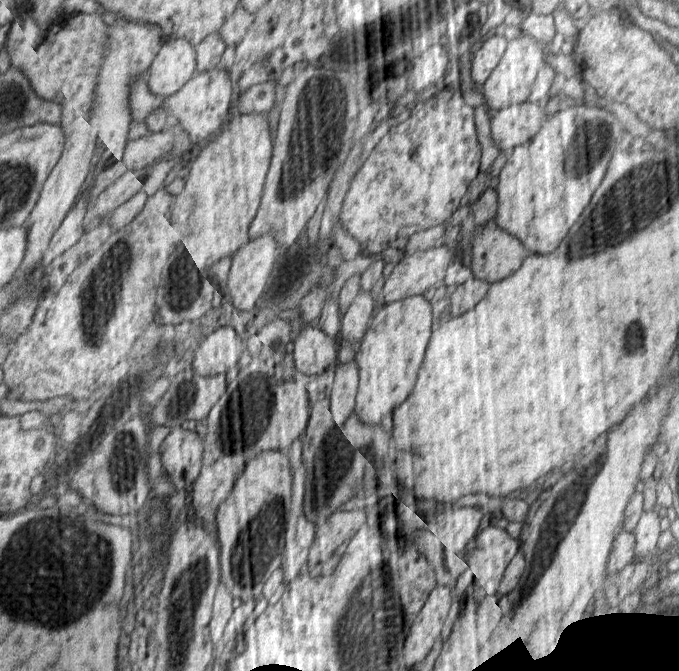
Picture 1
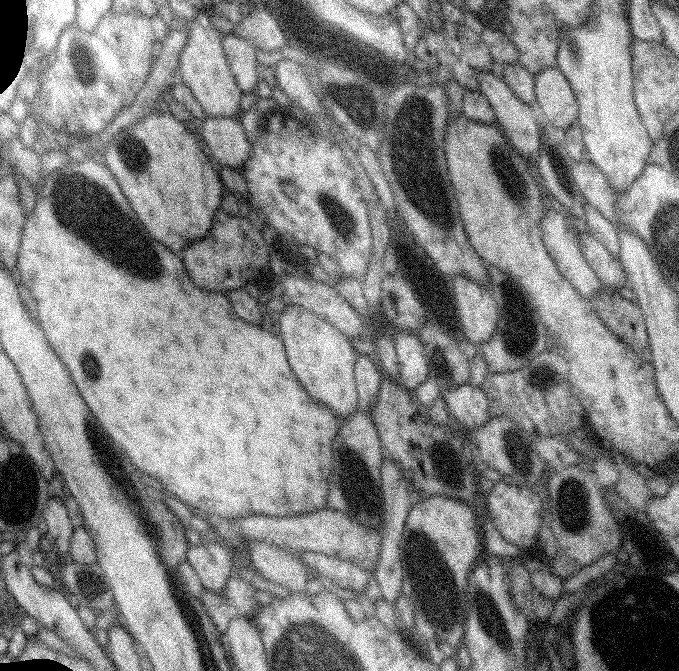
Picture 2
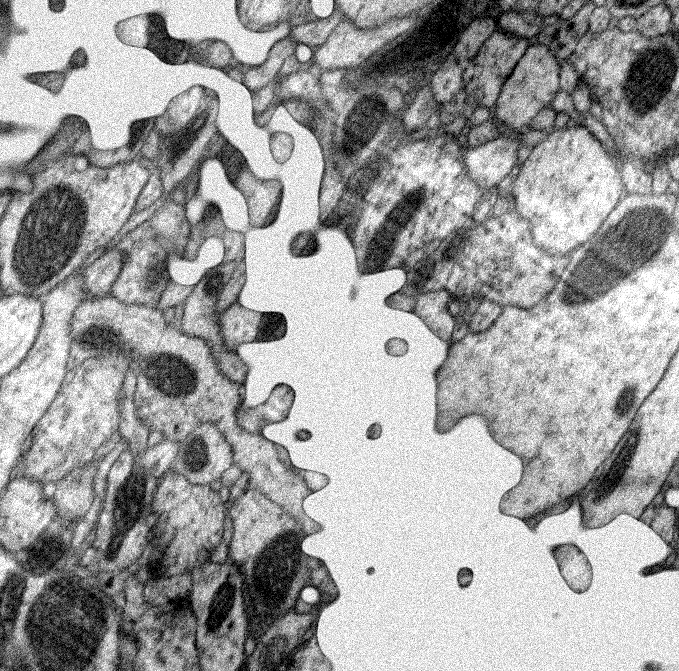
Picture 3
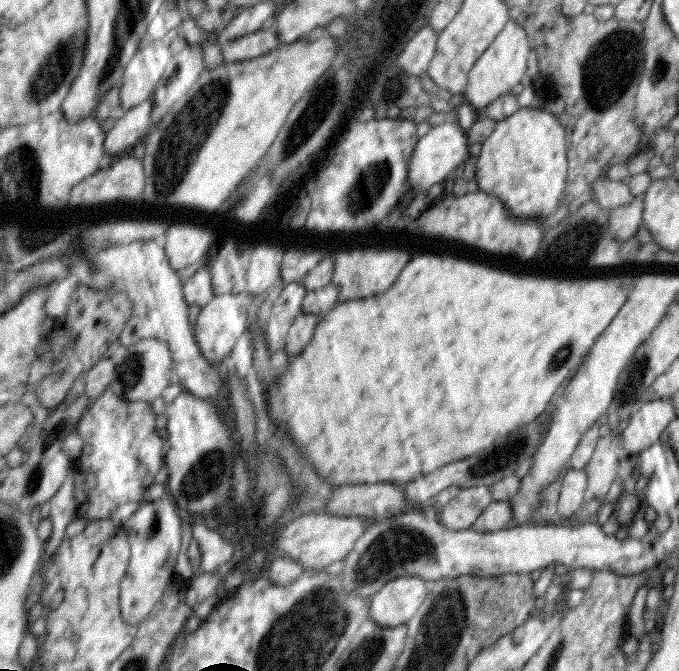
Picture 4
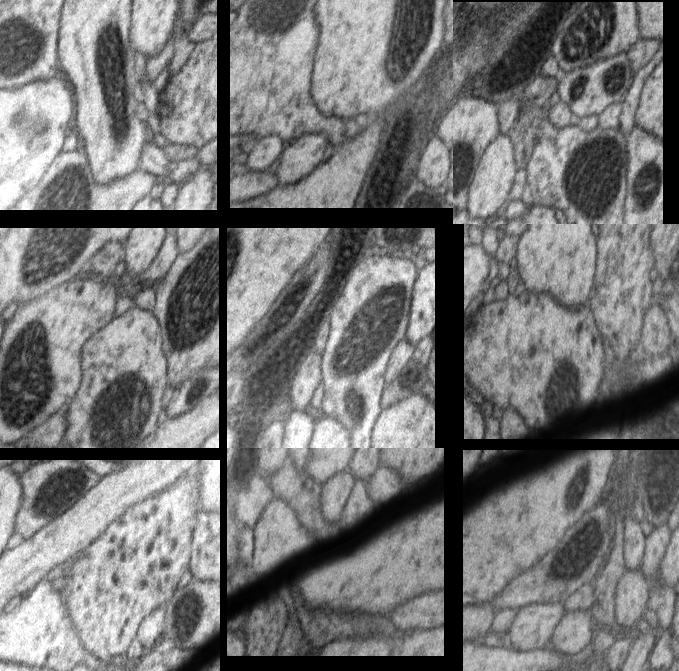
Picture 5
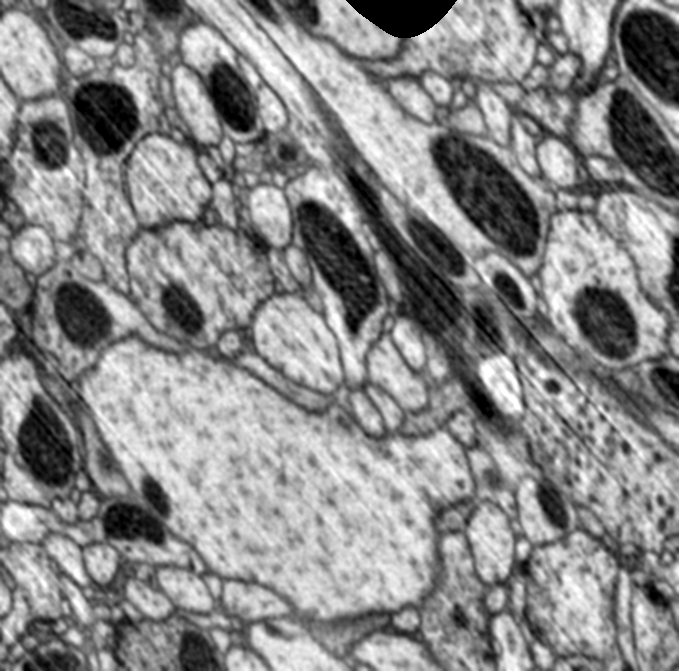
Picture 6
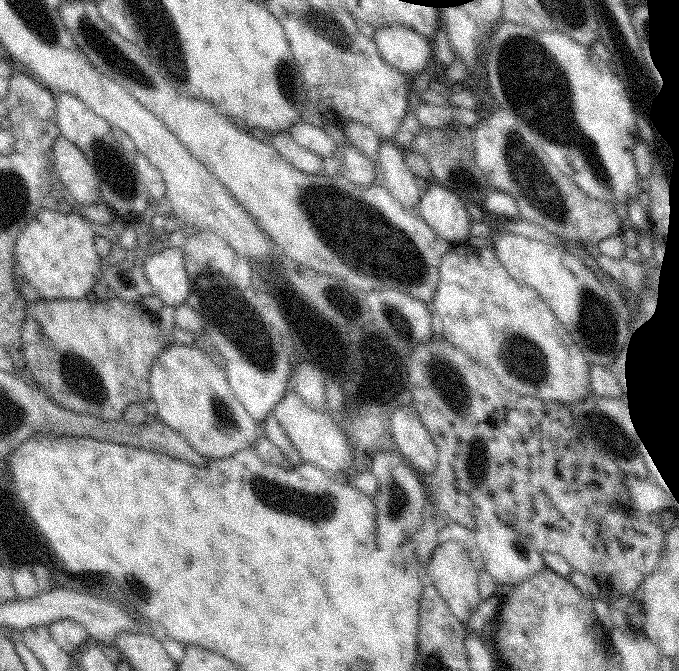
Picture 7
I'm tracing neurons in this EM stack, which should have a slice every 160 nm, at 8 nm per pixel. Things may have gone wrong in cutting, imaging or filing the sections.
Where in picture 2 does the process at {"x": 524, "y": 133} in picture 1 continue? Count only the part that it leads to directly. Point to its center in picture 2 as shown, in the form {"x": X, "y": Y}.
{"x": 227, "y": 137}

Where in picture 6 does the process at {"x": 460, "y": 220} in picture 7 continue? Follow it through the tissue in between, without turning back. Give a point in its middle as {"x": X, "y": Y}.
{"x": 557, "y": 159}

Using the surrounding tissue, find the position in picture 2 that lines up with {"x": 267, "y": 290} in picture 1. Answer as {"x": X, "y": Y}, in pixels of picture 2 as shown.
{"x": 445, "y": 305}

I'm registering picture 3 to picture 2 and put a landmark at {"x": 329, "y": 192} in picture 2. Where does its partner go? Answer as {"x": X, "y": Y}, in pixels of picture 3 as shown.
{"x": 410, "y": 196}

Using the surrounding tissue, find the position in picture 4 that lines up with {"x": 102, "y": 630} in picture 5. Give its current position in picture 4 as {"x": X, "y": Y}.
{"x": 33, "y": 391}

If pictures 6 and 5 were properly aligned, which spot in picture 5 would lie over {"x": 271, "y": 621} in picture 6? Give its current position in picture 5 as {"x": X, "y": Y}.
{"x": 430, "y": 638}

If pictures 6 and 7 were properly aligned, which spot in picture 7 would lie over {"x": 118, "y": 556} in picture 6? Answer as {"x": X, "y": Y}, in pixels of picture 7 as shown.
{"x": 76, "y": 632}

